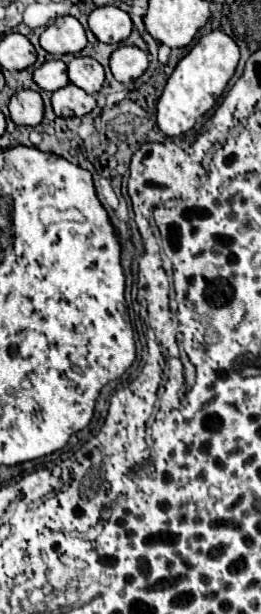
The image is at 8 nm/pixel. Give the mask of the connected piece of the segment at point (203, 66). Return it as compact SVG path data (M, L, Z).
M213 30L199 38L199 42L191 48L187 56L179 60L173 74L169 76L161 98L157 100L157 126L167 136L179 136L193 128L197 118L201 118L207 110L211 110L217 98L227 88L235 68L239 62L237 44L221 30Z

